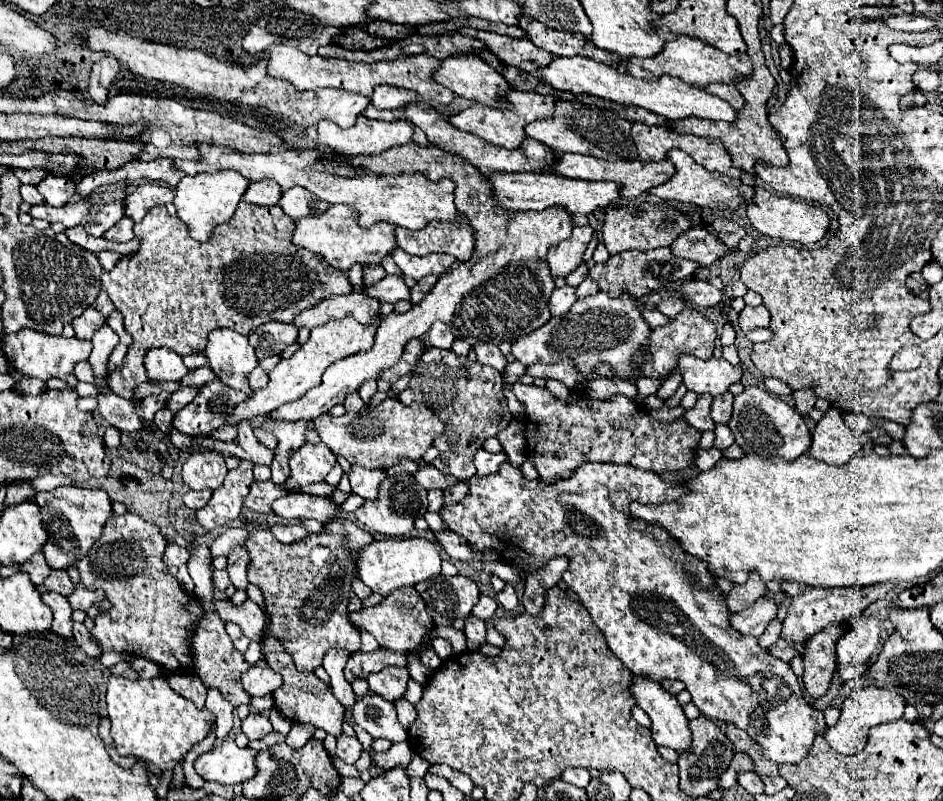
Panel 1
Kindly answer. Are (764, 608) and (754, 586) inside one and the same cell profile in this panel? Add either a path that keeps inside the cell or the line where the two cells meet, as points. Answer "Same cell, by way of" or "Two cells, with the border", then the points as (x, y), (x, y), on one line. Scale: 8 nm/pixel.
Two cells, with the border (730, 614), (740, 613), (743, 609), (746, 609), (747, 607), (749, 607), (749, 605), (753, 605), (755, 601), (758, 601), (762, 596), (765, 595)

